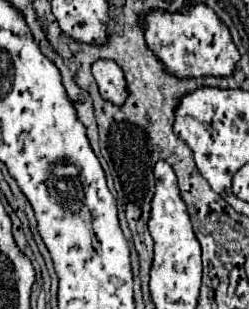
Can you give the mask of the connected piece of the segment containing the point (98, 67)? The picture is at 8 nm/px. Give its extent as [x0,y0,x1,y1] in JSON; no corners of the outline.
[93,59,129,105]

